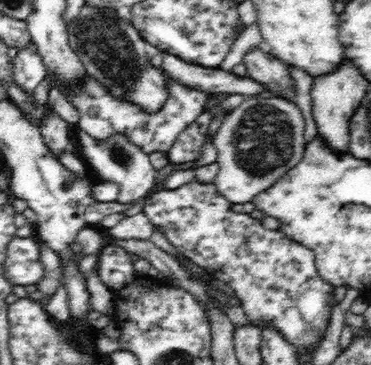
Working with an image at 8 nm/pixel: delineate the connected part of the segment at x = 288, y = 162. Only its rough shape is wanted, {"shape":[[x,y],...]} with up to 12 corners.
{"shape":[[245,99],[213,137],[214,184],[248,203],[300,163],[300,108]]}

